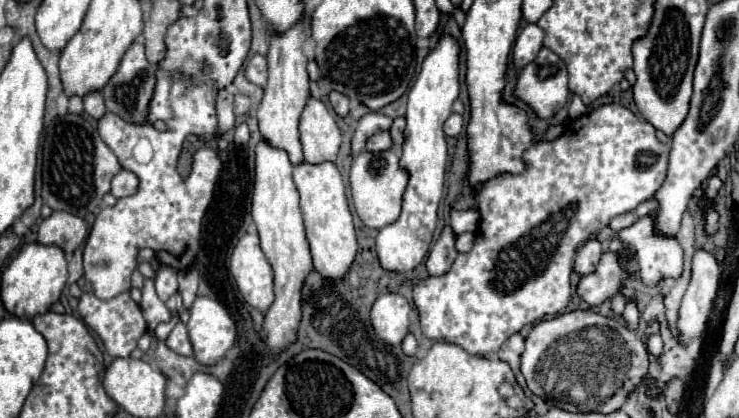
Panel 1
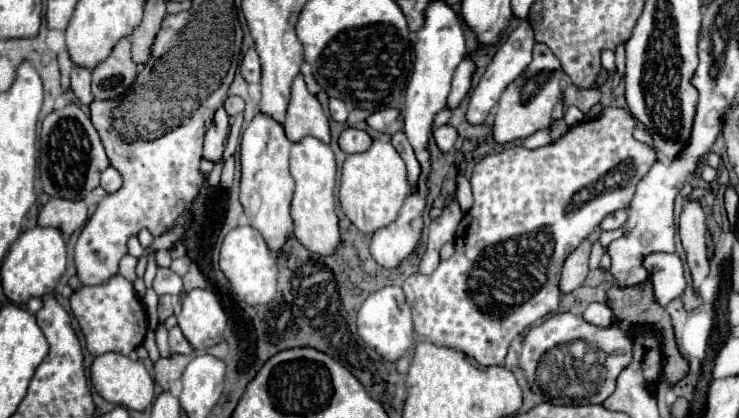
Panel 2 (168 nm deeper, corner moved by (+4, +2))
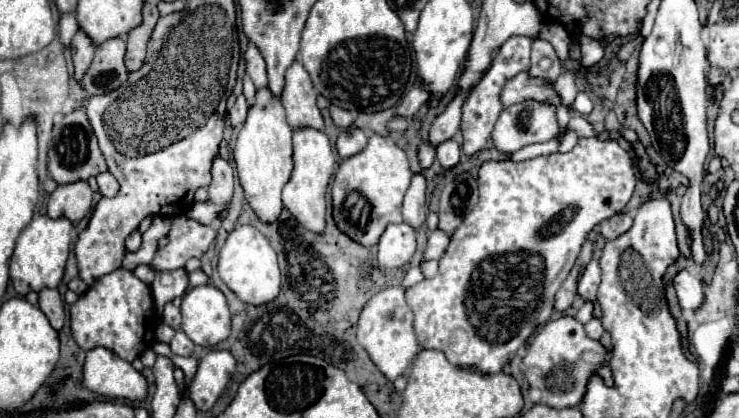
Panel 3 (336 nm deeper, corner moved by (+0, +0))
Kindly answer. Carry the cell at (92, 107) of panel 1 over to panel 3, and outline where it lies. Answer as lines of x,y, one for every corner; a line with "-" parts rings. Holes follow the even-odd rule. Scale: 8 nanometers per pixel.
77,31
71,43
71,53
73,53
73,67
75,67
75,81
81,83
83,75
87,73
89,65
93,63
93,55
95,55
95,45
91,43
91,39
83,33

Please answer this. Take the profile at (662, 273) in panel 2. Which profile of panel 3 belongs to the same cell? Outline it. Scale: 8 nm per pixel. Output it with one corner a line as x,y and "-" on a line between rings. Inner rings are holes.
687,269
679,271
673,277
673,287
677,291
677,299
681,309
697,309
703,301
703,283
691,275

